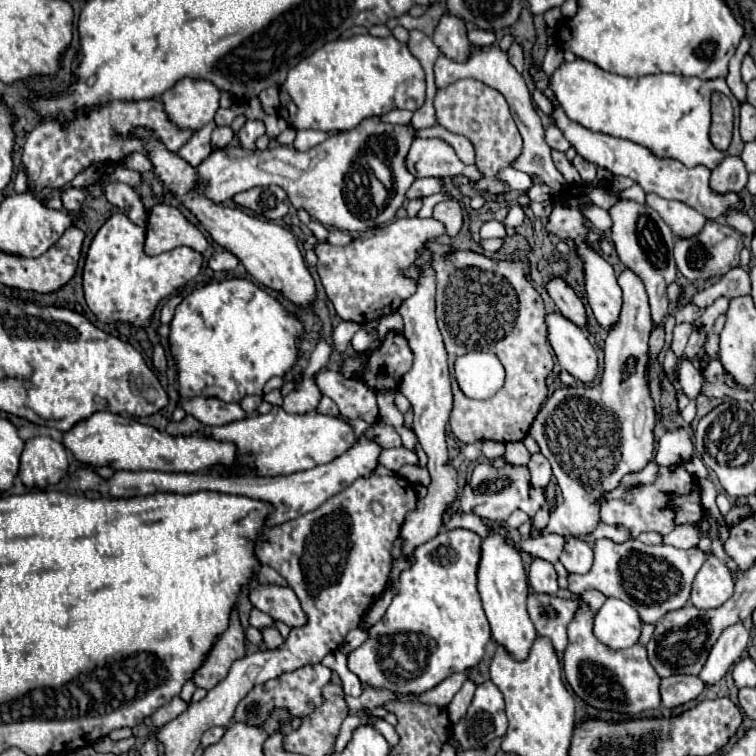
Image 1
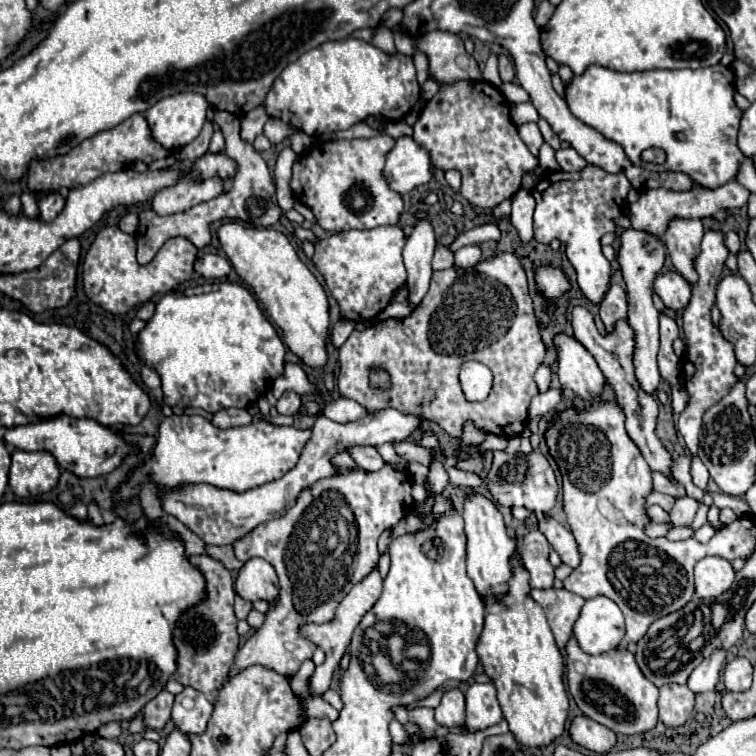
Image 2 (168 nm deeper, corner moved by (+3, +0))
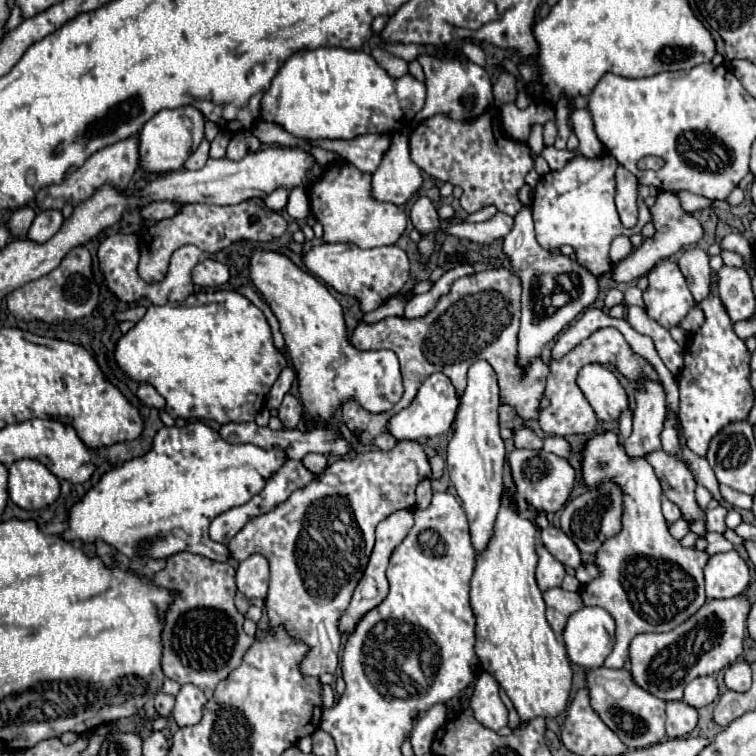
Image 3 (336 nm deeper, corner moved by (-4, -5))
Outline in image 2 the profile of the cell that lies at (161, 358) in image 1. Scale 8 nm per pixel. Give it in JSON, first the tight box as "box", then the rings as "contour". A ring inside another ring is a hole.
{"box":[140,366,160,390],"contour":[[[144,366],[140,374],[142,374],[142,382],[144,382],[150,390],[156,390],[156,388],[160,386],[160,376],[158,376],[154,370],[150,370],[148,366]]]}

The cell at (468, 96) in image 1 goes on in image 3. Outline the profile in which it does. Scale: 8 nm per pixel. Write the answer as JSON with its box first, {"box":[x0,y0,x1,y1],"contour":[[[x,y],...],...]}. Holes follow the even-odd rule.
{"box":[411,105,535,215],"contour":[[[491,105],[483,115],[455,121],[449,115],[435,115],[411,133],[411,159],[431,177],[459,185],[463,189],[461,207],[467,213],[477,213],[483,207],[495,205],[507,215],[521,209],[519,191],[525,185],[525,175],[535,169],[535,161],[525,143],[507,137],[501,129],[499,109]]]}

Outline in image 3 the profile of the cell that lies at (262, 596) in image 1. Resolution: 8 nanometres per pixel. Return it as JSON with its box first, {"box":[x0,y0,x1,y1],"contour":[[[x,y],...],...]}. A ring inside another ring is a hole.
{"box":[237,555,269,597],"contour":[[[251,555],[237,567],[237,589],[245,597],[267,597],[269,589],[269,563],[263,555]]]}

